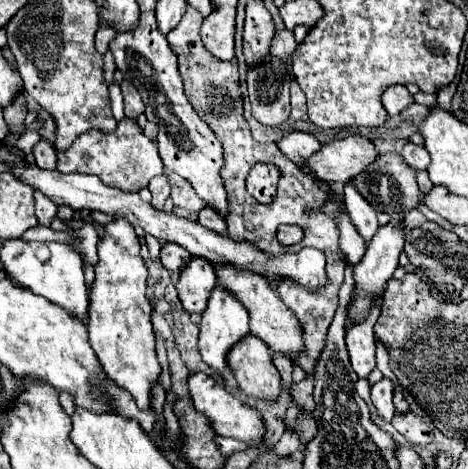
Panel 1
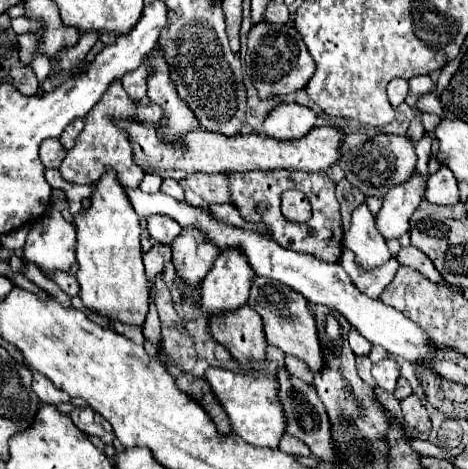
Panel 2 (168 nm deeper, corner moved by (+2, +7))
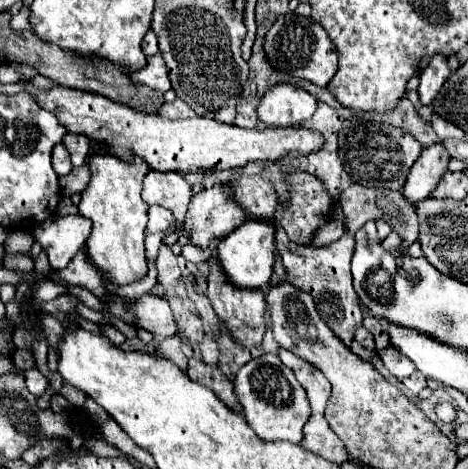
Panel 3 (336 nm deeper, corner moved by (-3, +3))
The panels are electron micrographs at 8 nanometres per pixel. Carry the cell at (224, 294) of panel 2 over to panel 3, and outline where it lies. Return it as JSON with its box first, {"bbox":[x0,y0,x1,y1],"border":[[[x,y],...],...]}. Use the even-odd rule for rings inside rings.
{"bbox":[217,217,275,289],"border":[[[249,217],[243,225],[239,225],[229,237],[225,237],[217,249],[217,257],[221,261],[223,271],[227,273],[229,281],[237,287],[259,289],[267,285],[273,273],[275,263],[275,229],[261,217]]]}

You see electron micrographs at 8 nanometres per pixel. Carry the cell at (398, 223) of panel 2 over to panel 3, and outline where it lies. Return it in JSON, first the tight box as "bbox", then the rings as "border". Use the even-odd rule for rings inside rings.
{"bbox":[403,143,451,205],"border":[[[441,143],[423,149],[421,157],[415,161],[413,169],[409,171],[407,183],[403,187],[403,195],[407,197],[409,203],[417,205],[419,201],[431,195],[431,191],[437,187],[439,179],[447,171],[449,159],[451,159],[449,151]]]}

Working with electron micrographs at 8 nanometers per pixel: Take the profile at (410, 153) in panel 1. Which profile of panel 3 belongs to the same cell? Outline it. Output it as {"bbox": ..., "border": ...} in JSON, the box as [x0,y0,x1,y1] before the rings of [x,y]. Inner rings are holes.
{"bbox":[419,53,451,105],"border":[[[437,53],[437,57],[433,57],[433,61],[429,61],[429,65],[423,69],[421,73],[421,83],[419,83],[419,97],[425,105],[431,105],[431,101],[435,99],[437,91],[441,89],[441,85],[445,83],[445,79],[451,75],[449,71],[449,63],[447,57],[441,57]]]}

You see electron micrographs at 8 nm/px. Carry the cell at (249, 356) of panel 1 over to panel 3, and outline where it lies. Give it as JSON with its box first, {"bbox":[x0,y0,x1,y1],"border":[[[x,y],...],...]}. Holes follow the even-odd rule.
{"bbox":[207,255,265,345],"border":[[[211,255],[209,257],[209,287],[207,287],[207,295],[211,299],[211,305],[217,313],[219,319],[223,319],[227,323],[227,329],[231,331],[231,335],[241,343],[241,345],[257,345],[261,343],[263,335],[265,335],[265,293],[261,289],[233,289],[233,285],[229,285],[229,281],[225,281],[225,273],[221,273],[221,265],[217,265],[217,257]]]}

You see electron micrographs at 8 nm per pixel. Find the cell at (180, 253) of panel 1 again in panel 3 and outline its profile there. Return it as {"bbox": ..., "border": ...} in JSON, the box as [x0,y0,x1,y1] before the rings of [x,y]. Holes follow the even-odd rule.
{"bbox":[147,205,173,233],"border":[[[153,205],[149,207],[149,221],[147,221],[147,231],[149,233],[157,233],[157,231],[165,231],[173,221],[173,213],[169,213],[169,209]]]}

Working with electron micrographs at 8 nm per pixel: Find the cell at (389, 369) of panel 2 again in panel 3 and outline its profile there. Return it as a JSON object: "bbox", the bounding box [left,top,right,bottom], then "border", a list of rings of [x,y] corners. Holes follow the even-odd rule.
{"bbox":[379,345,415,381],"border":[[[391,345],[387,349],[383,349],[383,351],[379,351],[379,357],[385,363],[385,367],[389,369],[389,373],[395,375],[399,381],[409,377],[415,371],[413,361],[409,361],[405,355],[397,353],[397,349],[393,349]]]}

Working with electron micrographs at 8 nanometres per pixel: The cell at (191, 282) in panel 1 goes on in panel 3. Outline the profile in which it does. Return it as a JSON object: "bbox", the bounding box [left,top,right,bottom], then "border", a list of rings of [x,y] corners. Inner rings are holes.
{"bbox":[183,183,245,247],"border":[[[217,183],[193,195],[183,221],[183,233],[191,235],[191,243],[207,247],[213,237],[225,237],[237,229],[245,217],[245,209],[237,201],[229,201],[229,193]]]}

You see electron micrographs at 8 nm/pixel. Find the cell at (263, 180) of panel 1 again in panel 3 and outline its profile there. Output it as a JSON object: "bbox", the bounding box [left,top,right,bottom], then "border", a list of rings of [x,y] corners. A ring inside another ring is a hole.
{"bbox":[17,79,323,173],"border":[[[29,79],[17,81],[23,89],[39,103],[43,109],[53,109],[61,117],[61,125],[69,133],[87,135],[95,143],[105,143],[117,157],[141,157],[157,171],[177,171],[177,173],[211,173],[227,171],[233,167],[243,167],[249,161],[277,161],[285,153],[289,155],[309,155],[317,151],[323,137],[317,131],[303,127],[289,129],[241,129],[235,125],[225,125],[207,117],[193,117],[185,121],[169,121],[157,115],[139,113],[127,105],[111,101],[99,93],[89,93],[81,89],[71,89],[63,85],[53,85],[45,93],[33,89]]]}

